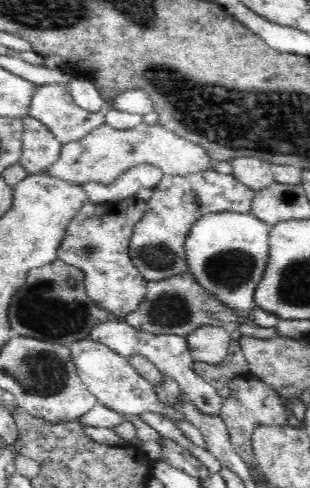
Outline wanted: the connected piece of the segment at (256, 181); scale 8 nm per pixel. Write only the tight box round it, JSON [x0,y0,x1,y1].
[231,157,275,191]

